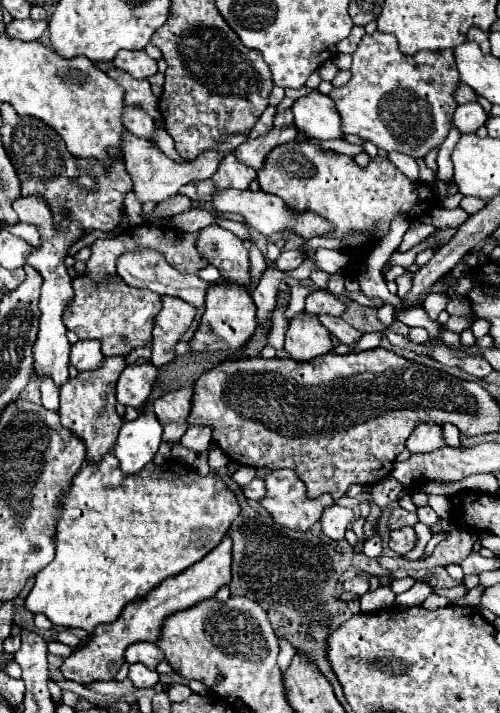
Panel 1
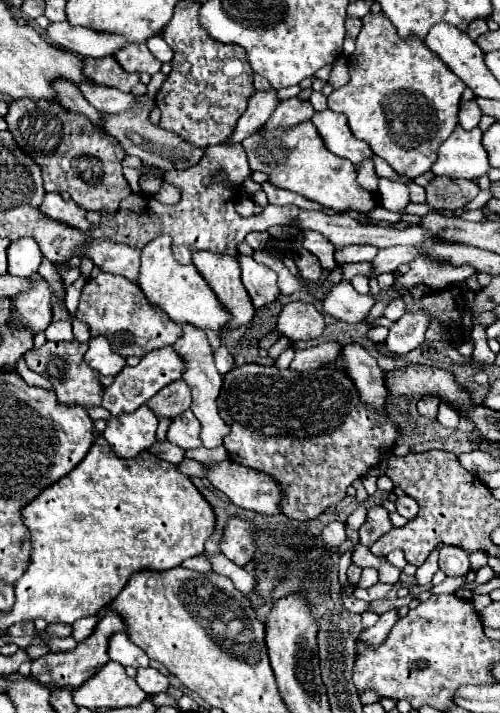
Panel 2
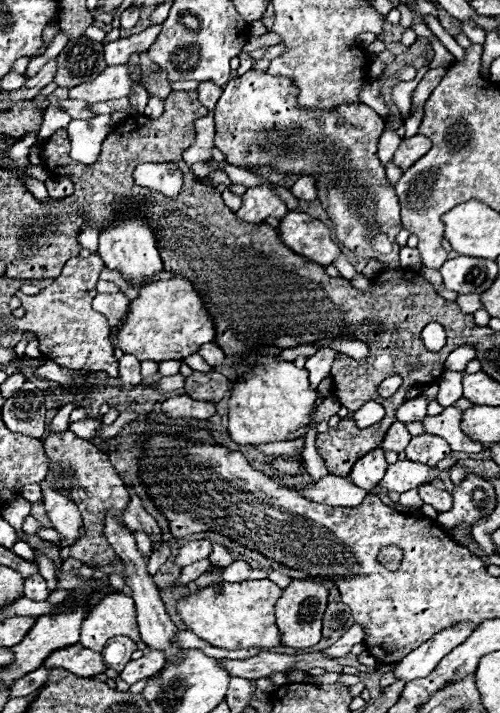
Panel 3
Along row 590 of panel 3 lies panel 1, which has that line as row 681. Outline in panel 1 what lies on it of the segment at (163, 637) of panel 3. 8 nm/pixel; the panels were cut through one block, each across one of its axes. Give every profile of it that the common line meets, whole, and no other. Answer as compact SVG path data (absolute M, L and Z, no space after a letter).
M132 664L128 678L134 682L136 688L152 688L158 684L158 672L148 670L144 664Z

